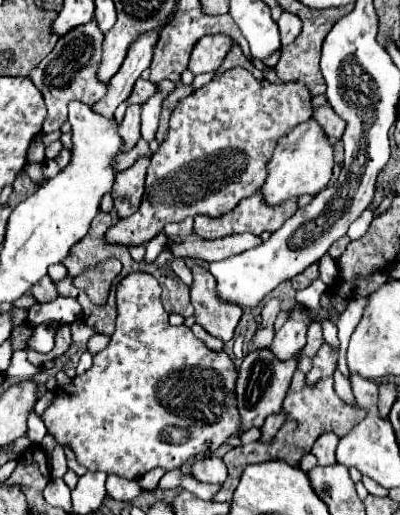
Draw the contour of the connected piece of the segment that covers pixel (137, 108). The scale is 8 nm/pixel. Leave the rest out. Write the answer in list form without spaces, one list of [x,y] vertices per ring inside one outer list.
[[[129,105],[125,119],[119,125],[119,135],[123,141],[123,149],[121,153],[127,153],[133,149],[133,145],[137,143],[139,135],[139,115],[141,115],[141,105]]]

